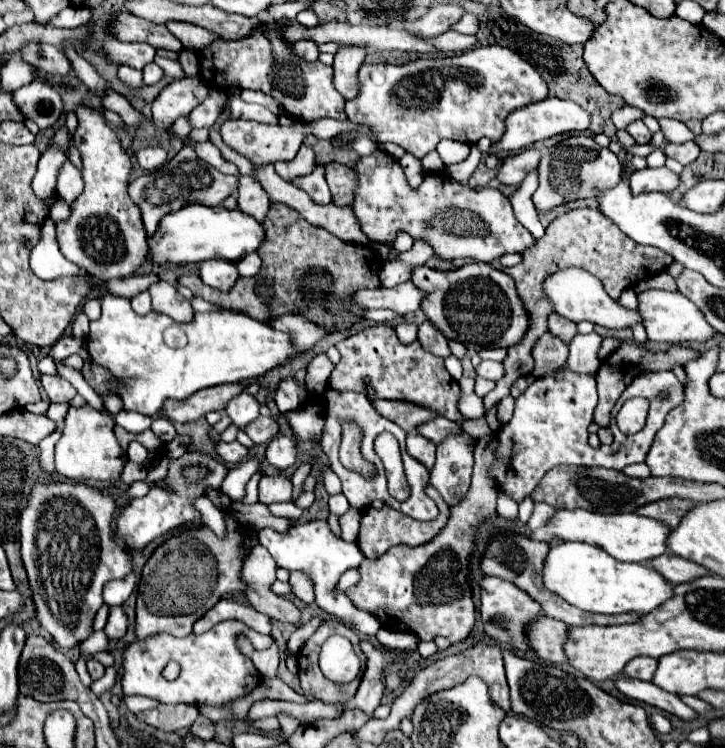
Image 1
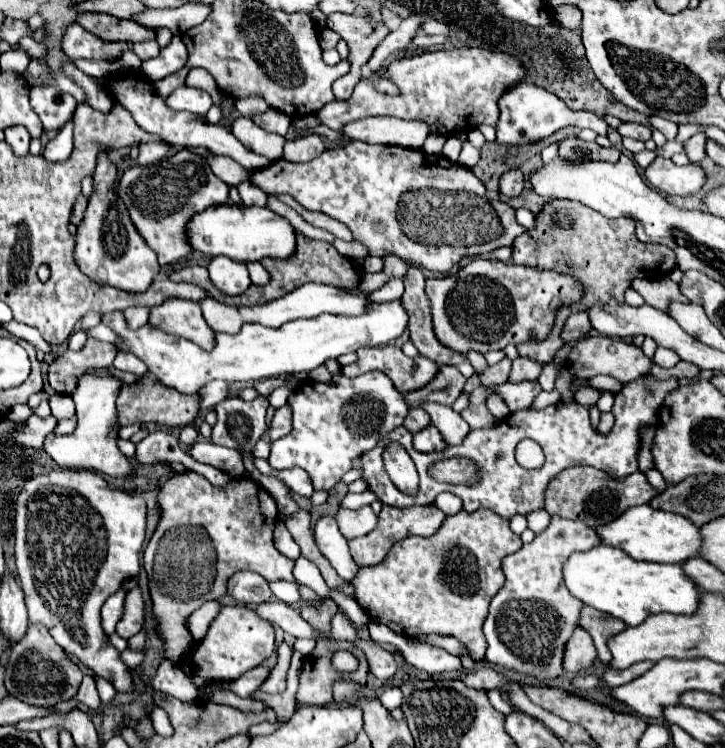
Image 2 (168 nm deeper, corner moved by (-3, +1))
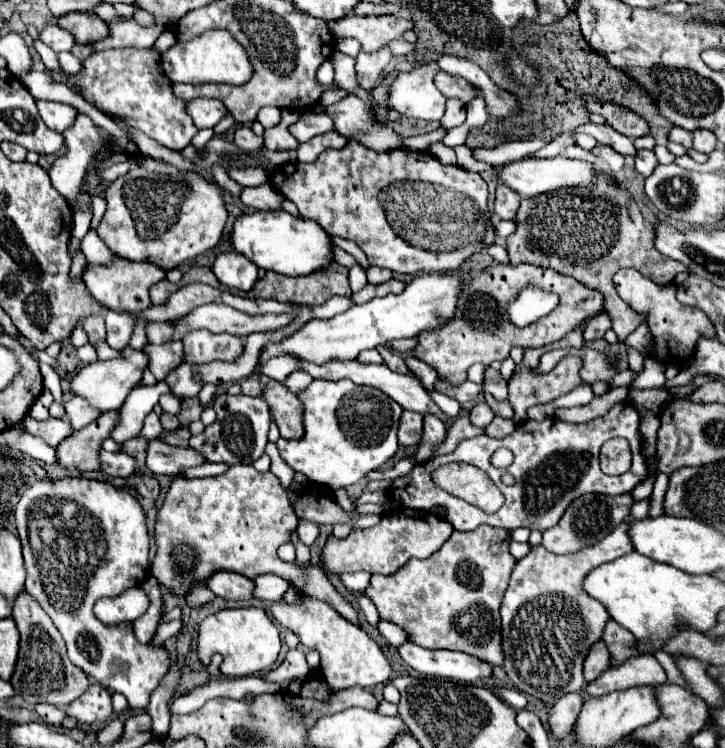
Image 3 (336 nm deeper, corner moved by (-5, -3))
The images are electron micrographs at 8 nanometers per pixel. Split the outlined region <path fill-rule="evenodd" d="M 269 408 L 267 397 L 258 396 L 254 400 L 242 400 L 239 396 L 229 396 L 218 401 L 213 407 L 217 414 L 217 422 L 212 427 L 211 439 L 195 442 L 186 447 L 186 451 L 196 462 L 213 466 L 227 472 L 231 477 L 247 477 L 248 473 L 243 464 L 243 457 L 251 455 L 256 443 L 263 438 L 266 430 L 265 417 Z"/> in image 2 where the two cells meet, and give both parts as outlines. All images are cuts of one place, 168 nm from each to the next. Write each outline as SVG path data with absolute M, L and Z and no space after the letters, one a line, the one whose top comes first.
M262 395L250 401L242 400L239 396L218 401L213 407L217 422L212 427L211 442L232 448L243 456L251 455L265 433L268 408L267 397Z
M211 439L195 442L186 447L186 451L196 462L213 466L227 472L231 477L247 477L248 473L243 464L243 455L232 448L213 444Z

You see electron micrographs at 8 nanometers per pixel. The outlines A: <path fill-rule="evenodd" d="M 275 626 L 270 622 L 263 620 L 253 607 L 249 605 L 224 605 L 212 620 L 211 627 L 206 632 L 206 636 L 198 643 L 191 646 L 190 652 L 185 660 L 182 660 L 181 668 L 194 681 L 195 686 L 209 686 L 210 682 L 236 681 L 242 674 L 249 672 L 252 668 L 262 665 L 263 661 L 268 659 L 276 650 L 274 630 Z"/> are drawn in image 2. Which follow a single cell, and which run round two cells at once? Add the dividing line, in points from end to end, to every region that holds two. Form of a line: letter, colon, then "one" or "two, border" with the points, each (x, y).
A: one

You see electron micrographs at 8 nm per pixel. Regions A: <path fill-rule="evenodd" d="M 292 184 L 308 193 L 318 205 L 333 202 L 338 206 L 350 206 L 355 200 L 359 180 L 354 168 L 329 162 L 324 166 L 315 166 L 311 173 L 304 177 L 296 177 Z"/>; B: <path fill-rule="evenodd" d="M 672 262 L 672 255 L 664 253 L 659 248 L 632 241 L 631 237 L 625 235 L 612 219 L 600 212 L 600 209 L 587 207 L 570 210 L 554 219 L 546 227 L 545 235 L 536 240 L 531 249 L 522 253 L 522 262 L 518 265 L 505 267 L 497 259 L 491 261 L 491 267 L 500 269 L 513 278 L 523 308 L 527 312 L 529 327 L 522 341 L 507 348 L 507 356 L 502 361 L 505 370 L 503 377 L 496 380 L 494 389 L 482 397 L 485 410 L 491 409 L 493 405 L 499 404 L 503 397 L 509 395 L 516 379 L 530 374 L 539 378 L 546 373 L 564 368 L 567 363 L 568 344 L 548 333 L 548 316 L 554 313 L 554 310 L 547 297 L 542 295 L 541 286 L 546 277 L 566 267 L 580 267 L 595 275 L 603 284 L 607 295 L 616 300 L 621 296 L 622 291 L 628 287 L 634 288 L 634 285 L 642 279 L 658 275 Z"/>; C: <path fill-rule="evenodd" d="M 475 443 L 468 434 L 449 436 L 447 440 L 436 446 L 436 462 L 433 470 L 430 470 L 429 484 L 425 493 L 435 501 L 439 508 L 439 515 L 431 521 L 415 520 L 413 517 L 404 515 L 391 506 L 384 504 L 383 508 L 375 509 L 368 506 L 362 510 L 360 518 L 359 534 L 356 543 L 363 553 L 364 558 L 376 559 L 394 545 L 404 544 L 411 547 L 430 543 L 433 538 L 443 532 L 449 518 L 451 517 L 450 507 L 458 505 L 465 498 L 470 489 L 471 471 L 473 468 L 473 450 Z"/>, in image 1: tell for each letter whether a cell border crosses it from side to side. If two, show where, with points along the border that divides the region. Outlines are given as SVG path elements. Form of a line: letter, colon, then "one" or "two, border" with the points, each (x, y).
A: two, border (323, 166), (324, 177), (331, 192), (332, 201)
B: two, border (547, 332), (533, 344), (531, 350), (531, 357), (533, 359), (531, 373)
C: two, border (429, 484), (440, 495), (450, 506)

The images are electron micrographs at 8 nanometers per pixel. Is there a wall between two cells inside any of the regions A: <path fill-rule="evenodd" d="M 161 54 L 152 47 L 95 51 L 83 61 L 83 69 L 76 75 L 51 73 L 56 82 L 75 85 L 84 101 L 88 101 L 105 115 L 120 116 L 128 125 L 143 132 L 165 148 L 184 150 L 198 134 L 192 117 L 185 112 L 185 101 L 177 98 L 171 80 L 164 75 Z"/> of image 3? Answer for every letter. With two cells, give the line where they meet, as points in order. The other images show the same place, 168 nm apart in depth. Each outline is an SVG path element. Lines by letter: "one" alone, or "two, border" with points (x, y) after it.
A: one

